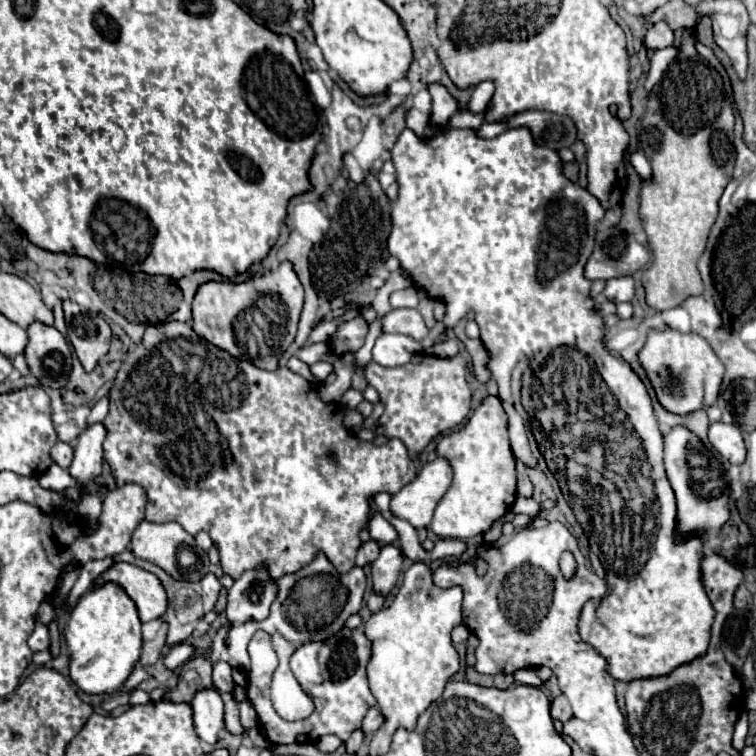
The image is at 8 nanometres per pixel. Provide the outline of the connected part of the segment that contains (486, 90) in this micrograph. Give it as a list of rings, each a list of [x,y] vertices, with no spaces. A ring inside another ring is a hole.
[[[484,81],[482,85],[478,85],[470,97],[470,103],[468,103],[468,111],[470,113],[482,113],[482,109],[486,109],[486,103],[488,99],[492,97],[494,93],[494,85],[490,81]]]

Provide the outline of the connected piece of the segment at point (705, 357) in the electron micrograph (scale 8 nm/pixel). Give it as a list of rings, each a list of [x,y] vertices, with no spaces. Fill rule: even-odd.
[[[666,327],[662,331],[650,329],[644,347],[638,351],[638,363],[646,371],[646,377],[650,377],[658,403],[668,413],[688,415],[698,409],[708,409],[718,399],[724,365],[712,347],[696,333],[680,333],[672,327]],[[666,377],[674,377],[678,385],[670,389],[670,385],[666,385]]]

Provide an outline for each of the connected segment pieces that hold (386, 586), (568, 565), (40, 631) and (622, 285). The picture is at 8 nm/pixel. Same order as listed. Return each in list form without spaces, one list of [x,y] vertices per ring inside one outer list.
[[[386,545],[380,551],[380,557],[372,563],[372,585],[380,595],[388,595],[396,583],[402,569],[402,551],[398,547]]]
[[[564,551],[562,553],[562,561],[560,561],[560,569],[562,569],[562,575],[566,579],[572,579],[574,573],[576,573],[576,559],[570,551]]]
[[[36,623],[30,639],[28,639],[28,645],[32,651],[42,651],[42,649],[48,649],[50,647],[50,633],[48,633],[48,627],[44,623]]]
[[[616,277],[606,281],[606,289],[602,291],[608,301],[622,303],[622,301],[632,301],[634,297],[634,279],[632,277]]]

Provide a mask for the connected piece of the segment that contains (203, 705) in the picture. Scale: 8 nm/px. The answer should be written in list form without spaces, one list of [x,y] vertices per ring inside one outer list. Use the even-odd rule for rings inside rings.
[[[198,691],[190,701],[194,709],[194,729],[204,743],[214,745],[224,729],[224,703],[218,691]]]

